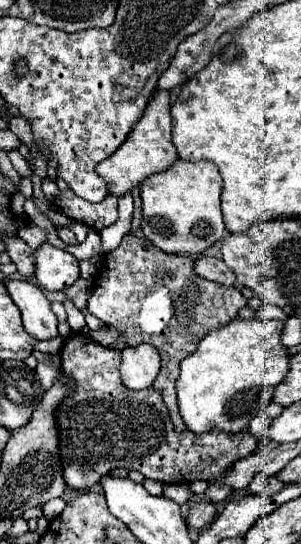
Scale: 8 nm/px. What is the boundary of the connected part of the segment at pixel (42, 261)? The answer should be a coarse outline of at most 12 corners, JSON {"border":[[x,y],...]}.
{"border":[[43,244],[35,250],[37,284],[67,290],[79,278],[77,258]]}

